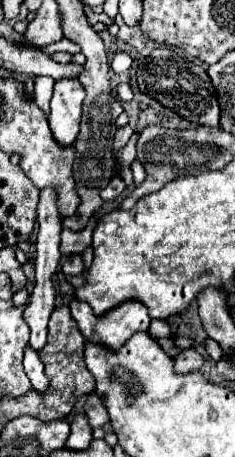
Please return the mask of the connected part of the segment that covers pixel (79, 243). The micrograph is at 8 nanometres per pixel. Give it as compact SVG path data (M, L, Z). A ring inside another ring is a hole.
M95 217L91 219L91 223L83 231L63 229L61 232L61 255L69 257L69 255L75 255L75 253L83 253L85 247L91 245L93 227L95 227Z

